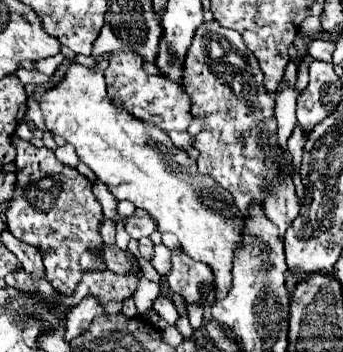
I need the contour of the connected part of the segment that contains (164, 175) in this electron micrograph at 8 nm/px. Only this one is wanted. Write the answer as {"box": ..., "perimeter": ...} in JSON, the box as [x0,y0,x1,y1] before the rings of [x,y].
{"box":[39,64,243,300],"perimeter":[[[71,64],[63,82],[47,90],[39,102],[49,132],[73,144],[81,162],[85,162],[103,184],[107,184],[109,192],[117,200],[129,200],[135,206],[147,210],[151,218],[157,222],[159,232],[173,232],[179,238],[179,244],[183,246],[185,254],[189,254],[193,260],[207,262],[215,274],[219,300],[219,292],[231,288],[231,260],[243,230],[243,214],[235,206],[235,200],[231,200],[231,194],[223,192],[223,188],[219,188],[219,184],[215,184],[211,176],[199,174],[195,160],[191,160],[187,152],[173,146],[161,128],[131,118],[121,108],[115,108],[105,90],[107,86],[101,70],[93,72],[91,68],[85,68],[81,64]]]}

